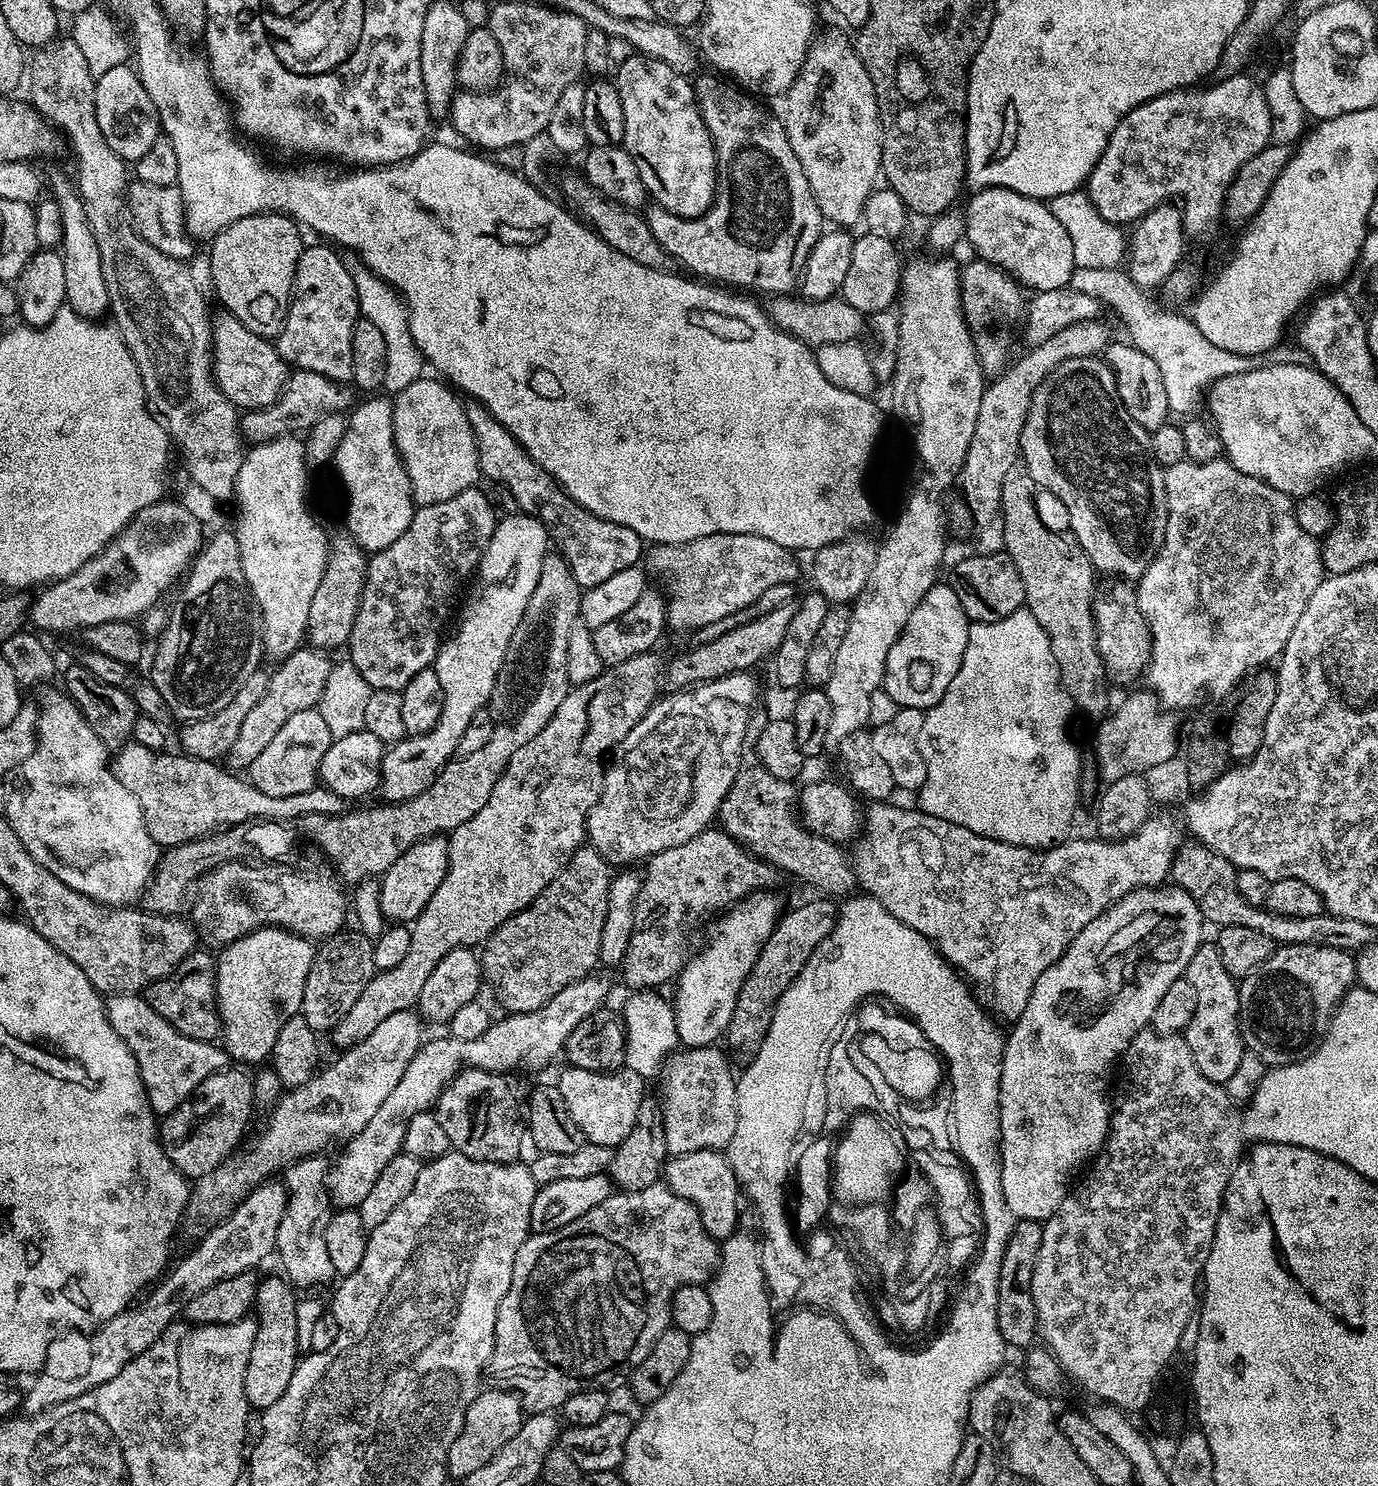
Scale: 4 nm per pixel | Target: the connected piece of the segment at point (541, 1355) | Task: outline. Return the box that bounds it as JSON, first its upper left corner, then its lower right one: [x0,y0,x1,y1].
[490,1182,721,1414]

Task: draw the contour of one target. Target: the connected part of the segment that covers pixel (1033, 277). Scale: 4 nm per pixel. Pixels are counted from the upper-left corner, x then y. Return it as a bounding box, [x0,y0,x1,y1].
[962,188,1077,293]

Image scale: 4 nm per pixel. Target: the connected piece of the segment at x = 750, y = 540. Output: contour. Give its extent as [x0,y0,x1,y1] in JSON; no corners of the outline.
[646,534,800,634]

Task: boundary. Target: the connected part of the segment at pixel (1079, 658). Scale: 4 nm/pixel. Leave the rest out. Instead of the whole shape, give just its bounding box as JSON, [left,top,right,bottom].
[1002,496,1110,718]

